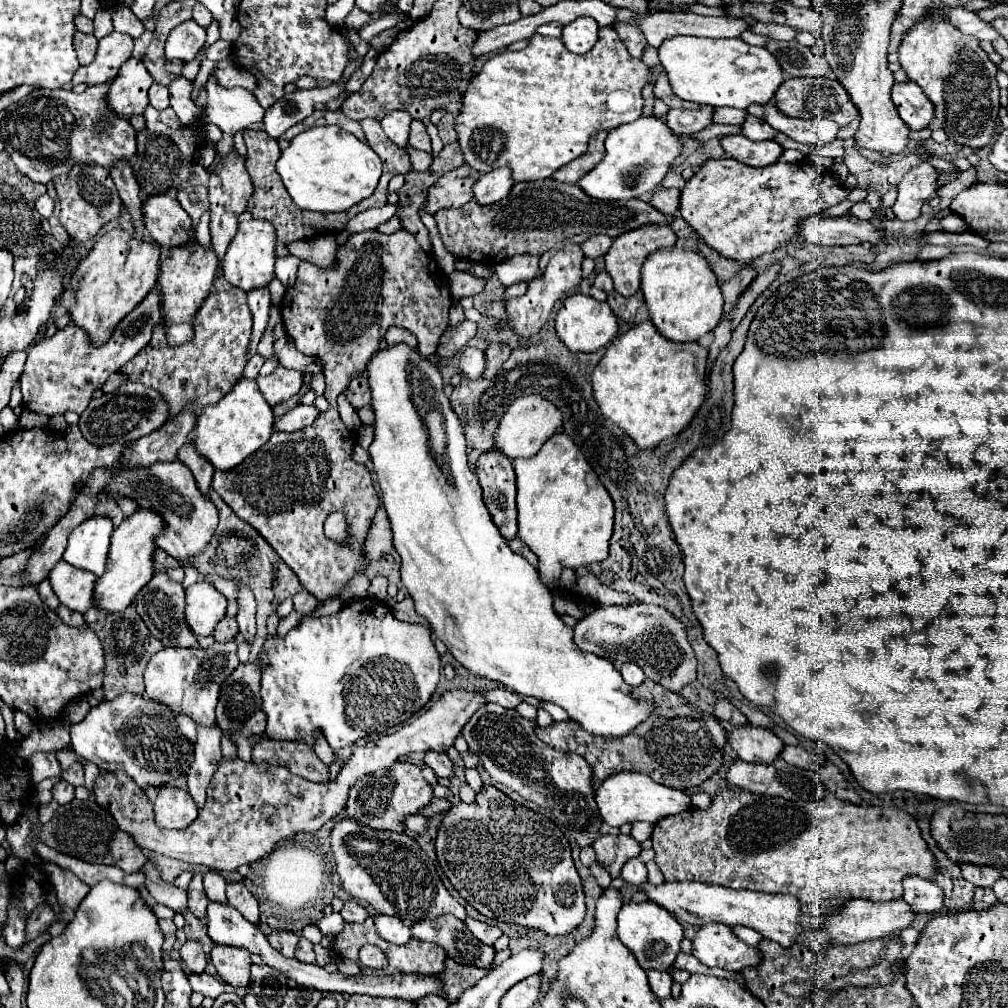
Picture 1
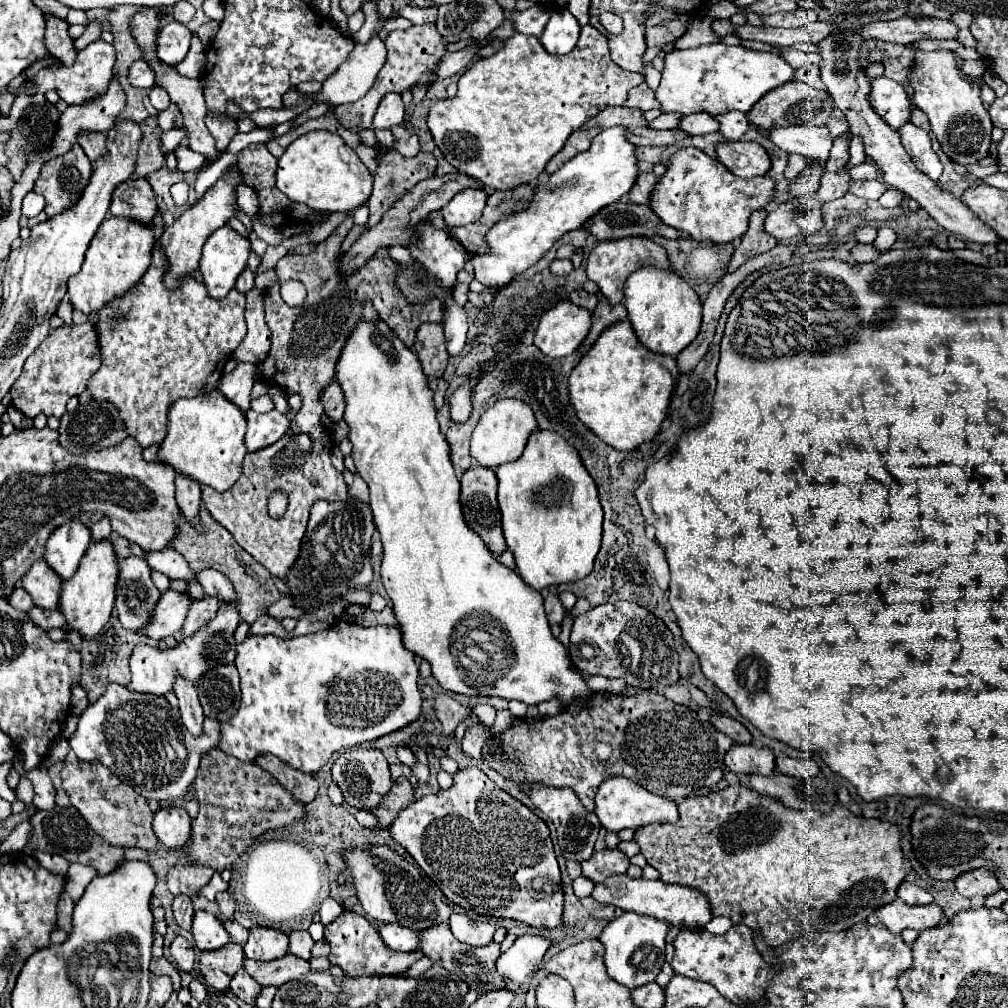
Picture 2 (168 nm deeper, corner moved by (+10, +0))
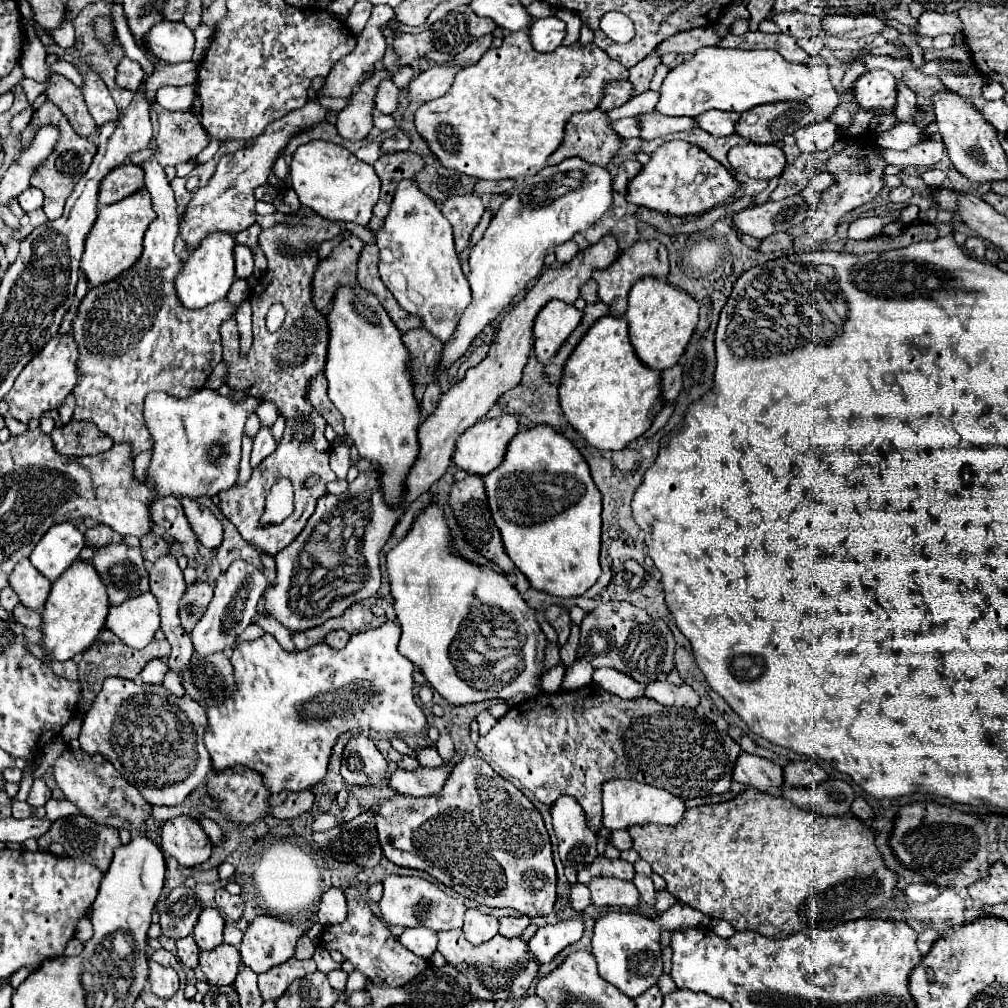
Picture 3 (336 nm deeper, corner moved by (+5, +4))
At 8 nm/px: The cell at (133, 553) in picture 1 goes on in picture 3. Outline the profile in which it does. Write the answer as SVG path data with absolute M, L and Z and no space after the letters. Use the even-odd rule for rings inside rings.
M77 559L65 571L65 575L53 581L49 599L43 609L41 631L45 635L43 647L47 649L47 655L57 661L67 661L91 647L105 627L105 615L109 615L109 607L109 595L105 583L101 581L101 577L97 577L97 569L93 569L91 561Z

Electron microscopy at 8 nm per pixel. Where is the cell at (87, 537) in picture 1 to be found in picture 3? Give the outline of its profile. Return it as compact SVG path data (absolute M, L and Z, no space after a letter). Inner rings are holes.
M65 521L53 525L45 537L41 537L29 559L39 573L55 581L79 557L79 551L83 547L85 535L79 531L79 527Z

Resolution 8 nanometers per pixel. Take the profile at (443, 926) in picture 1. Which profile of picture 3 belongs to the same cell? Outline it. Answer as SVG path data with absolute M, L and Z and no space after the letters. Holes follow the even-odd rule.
M461 929L441 931L437 951L445 957L449 965L453 965L459 973L463 973L471 985L471 995L477 999L489 999L489 1001L507 1001L507 999L519 999L527 993L531 981L537 975L539 963L527 953L527 943L519 937L507 939L503 935L495 935L491 941L483 945L471 945Z

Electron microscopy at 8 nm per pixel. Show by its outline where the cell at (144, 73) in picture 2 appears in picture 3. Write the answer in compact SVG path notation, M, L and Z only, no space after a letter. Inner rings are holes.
M123 59L117 67L117 85L121 85L123 89L131 89L131 91L137 91L139 85L145 81L145 73L141 69L141 65L137 61L131 61L131 59Z

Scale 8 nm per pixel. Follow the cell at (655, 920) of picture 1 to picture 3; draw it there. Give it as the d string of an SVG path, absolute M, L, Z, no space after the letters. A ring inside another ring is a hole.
M675 903L669 911L657 917L645 917L639 913L605 913L601 919L595 921L595 931L591 939L593 955L599 965L601 977L621 989L627 997L635 999L651 985L657 983L659 975L663 973L663 959L661 959L661 931L677 931L689 927L707 927L709 917L689 905Z

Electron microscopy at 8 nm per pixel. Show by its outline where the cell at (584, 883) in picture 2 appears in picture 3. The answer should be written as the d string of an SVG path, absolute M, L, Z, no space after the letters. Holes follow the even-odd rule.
M577 883L571 889L571 899L573 899L573 909L585 909L587 905L591 905L589 901L589 887L585 883Z

